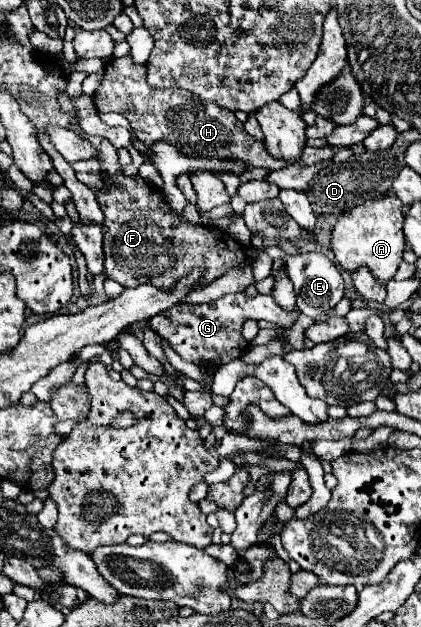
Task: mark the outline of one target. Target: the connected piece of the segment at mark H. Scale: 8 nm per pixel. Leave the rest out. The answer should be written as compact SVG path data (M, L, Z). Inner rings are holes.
M130 56L110 58L100 88L94 94L98 112L118 112L126 116L134 128L134 134L142 144L154 144L154 140L170 140L176 148L182 148L186 156L234 156L246 160L250 166L266 166L270 170L286 168L284 160L274 160L260 140L246 136L244 124L228 108L218 108L214 102L198 100L182 88L150 88L146 84L146 66L134 64Z

